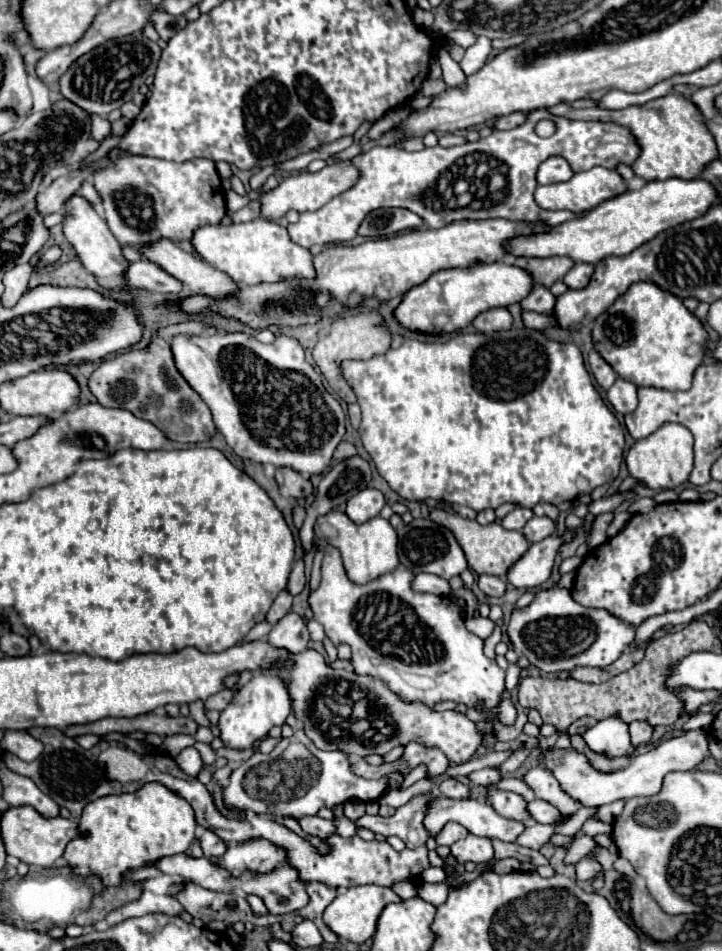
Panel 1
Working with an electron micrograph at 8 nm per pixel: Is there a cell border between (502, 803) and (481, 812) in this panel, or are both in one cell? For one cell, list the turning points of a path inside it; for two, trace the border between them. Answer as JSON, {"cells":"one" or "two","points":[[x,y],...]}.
{"cells":"two","points":[[487,801],[500,816],[517,820],[525,825]]}

